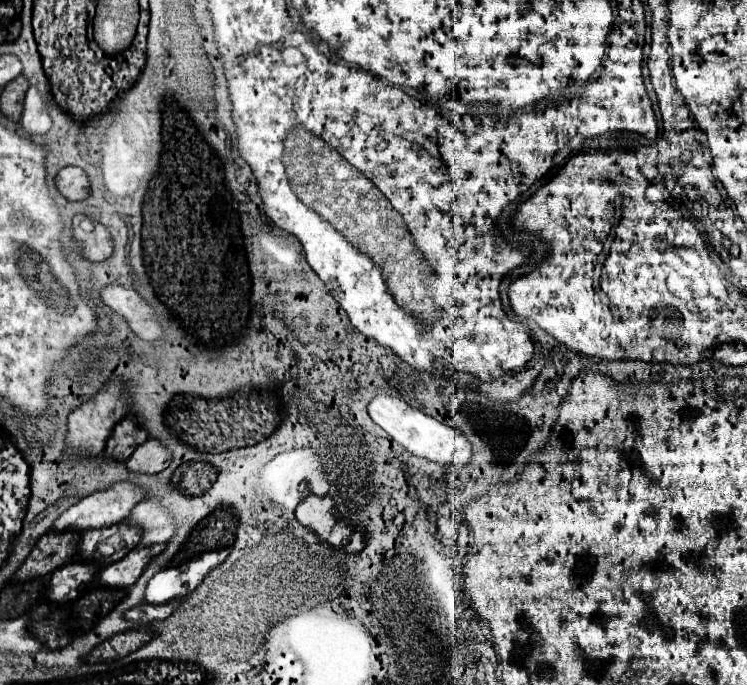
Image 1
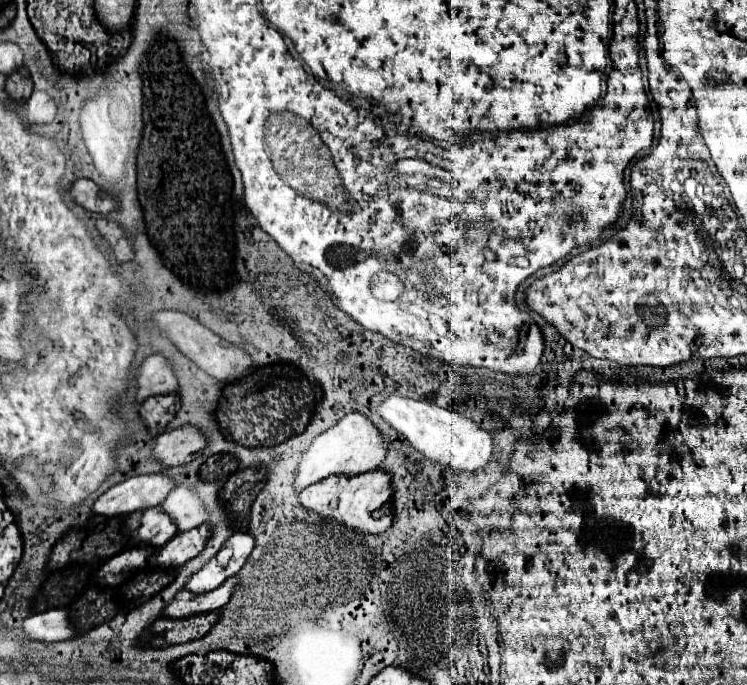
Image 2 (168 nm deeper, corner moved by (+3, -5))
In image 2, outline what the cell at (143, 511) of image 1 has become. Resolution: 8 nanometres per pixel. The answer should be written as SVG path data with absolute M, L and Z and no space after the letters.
M184 485L176 487L176 491L168 495L168 499L160 505L160 509L172 515L178 531L188 531L208 521L208 511L202 499L194 489L186 489Z

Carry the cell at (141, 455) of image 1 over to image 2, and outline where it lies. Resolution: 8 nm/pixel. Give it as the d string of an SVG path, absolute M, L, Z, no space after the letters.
M184 425L184 429L176 429L172 433L162 433L154 447L154 457L166 465L184 465L202 455L208 439L194 425Z

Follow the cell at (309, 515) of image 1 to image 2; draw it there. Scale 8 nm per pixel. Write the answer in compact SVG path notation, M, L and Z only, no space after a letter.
M372 469L358 475L330 475L300 493L300 503L326 519L342 521L352 529L362 529L364 533L382 533L392 525L392 475L384 469Z

